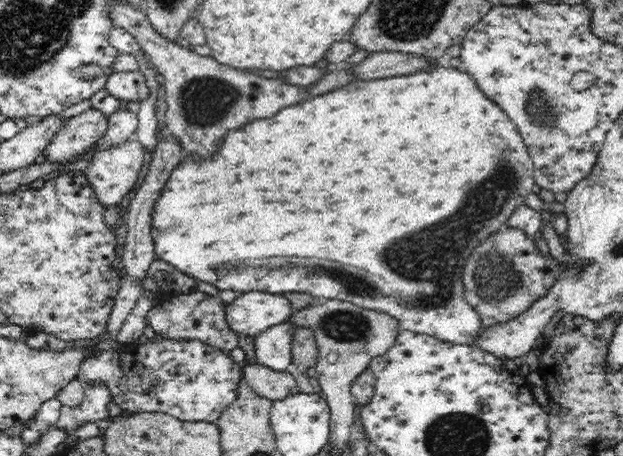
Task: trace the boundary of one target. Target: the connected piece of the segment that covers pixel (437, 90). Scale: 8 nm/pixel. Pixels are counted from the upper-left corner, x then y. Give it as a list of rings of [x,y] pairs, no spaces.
[[[433,61],[433,68],[431,70],[424,70],[408,74],[408,76],[394,76],[394,78],[386,78],[386,80],[358,80],[352,81],[352,84],[348,83],[348,86],[344,85],[342,88],[334,90],[334,92],[327,92],[322,96],[316,96],[312,100],[306,100],[302,104],[294,104],[290,108],[284,108],[282,112],[278,112],[276,116],[272,118],[266,118],[266,120],[254,120],[252,124],[246,124],[242,130],[232,130],[224,136],[222,144],[218,146],[216,154],[210,158],[210,160],[202,160],[202,158],[186,158],[172,174],[170,174],[170,180],[166,182],[162,194],[158,196],[156,204],[154,204],[154,212],[152,212],[152,238],[154,238],[154,252],[160,260],[168,262],[176,270],[188,275],[196,282],[206,282],[208,284],[216,286],[218,291],[233,291],[239,292],[240,295],[246,292],[258,291],[258,292],[270,292],[274,295],[283,295],[284,293],[308,293],[312,297],[318,300],[337,299],[350,302],[357,305],[360,308],[366,308],[376,312],[382,312],[386,315],[396,317],[398,323],[401,324],[402,330],[408,330],[410,332],[425,333],[428,336],[432,336],[440,341],[446,343],[458,344],[458,345],[476,345],[477,340],[480,339],[481,331],[483,330],[481,316],[476,313],[476,310],[465,300],[463,292],[463,269],[468,260],[470,254],[474,248],[476,248],[482,240],[488,238],[493,232],[496,232],[505,226],[505,222],[512,216],[512,213],[516,210],[516,207],[524,205],[524,198],[529,194],[532,194],[532,188],[534,188],[535,180],[533,179],[533,167],[530,155],[527,154],[527,148],[523,142],[523,138],[519,134],[519,130],[515,127],[515,124],[506,116],[506,113],[496,104],[492,103],[487,96],[482,94],[479,90],[475,80],[462,69],[444,68],[440,66],[437,61]]]

